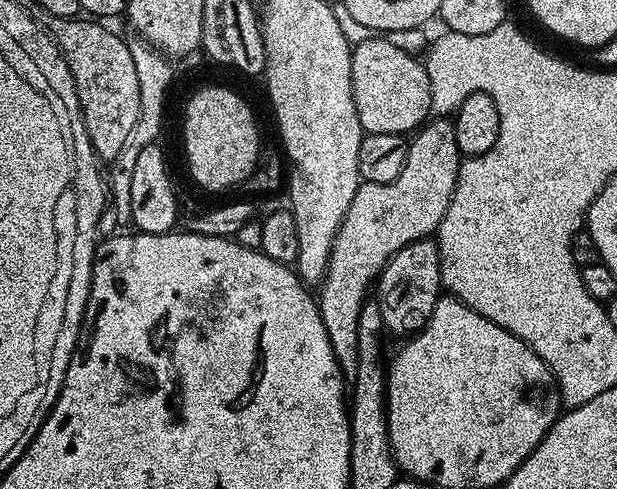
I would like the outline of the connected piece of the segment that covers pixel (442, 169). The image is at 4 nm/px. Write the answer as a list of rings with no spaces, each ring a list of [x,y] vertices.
[[[440,117],[415,130],[398,179],[389,185],[364,181],[354,199],[350,199],[350,207],[338,227],[324,280],[318,286],[318,304],[326,335],[330,335],[330,347],[334,347],[334,359],[345,378],[351,379],[358,371],[358,315],[369,300],[368,288],[373,288],[386,262],[402,247],[431,238],[450,207],[462,160],[460,148],[452,138],[452,127],[449,118],[447,121]]]

